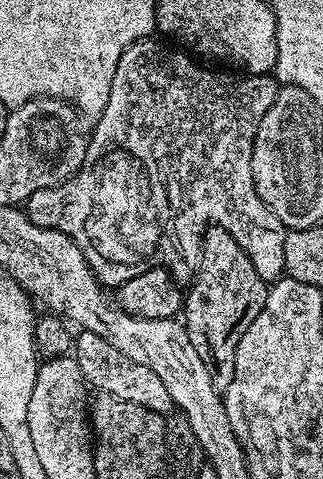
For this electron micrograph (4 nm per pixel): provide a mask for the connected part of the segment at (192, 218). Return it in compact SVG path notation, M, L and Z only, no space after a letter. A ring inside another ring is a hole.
M148 37L144 41L132 42L120 56L119 63L115 67L115 76L111 79L111 91L105 104L105 110L101 112L100 117L96 118L94 125L97 126L91 129L91 136L88 138L85 147L85 158L80 169L77 170L77 174L61 185L55 186L54 189L35 191L35 195L31 195L28 201L24 202L24 213L29 216L31 223L35 223L44 229L59 231L63 235L67 235L72 241L75 240L75 235L77 235L76 239L79 239L79 233L89 237L87 241L78 243L78 245L91 245L93 243L93 247L97 247L97 251L93 251L93 261L97 257L95 253L101 253L105 265L110 265L110 267L101 269L105 273L105 278L101 280L101 284L105 287L114 284L115 271L120 271L120 269L129 269L125 270L128 276L134 277L135 275L143 275L143 271L148 269L162 268L168 269L179 283L192 281L193 274L197 272L197 261L201 258L201 235L203 230L210 225L218 225L223 227L223 231L231 233L232 238L239 243L239 247L246 251L251 263L255 265L255 269L265 282L271 283L278 280L285 270L284 246L287 230L282 221L263 203L262 197L255 187L254 173L251 167L251 155L253 154L254 139L258 133L259 123L262 122L263 115L274 103L275 95L280 89L277 79L270 74L246 74L237 75L241 77L231 77L221 73L213 73L205 67L199 67L188 52L177 50L174 46L171 46L171 48L153 40L154 38ZM111 147L119 147L119 149L115 149L115 155L117 157L125 155L125 163L115 163L109 169L107 165L103 167L103 163L99 165L99 161L97 161L97 165L93 167L91 161L99 153L103 153L105 149L111 149Z

